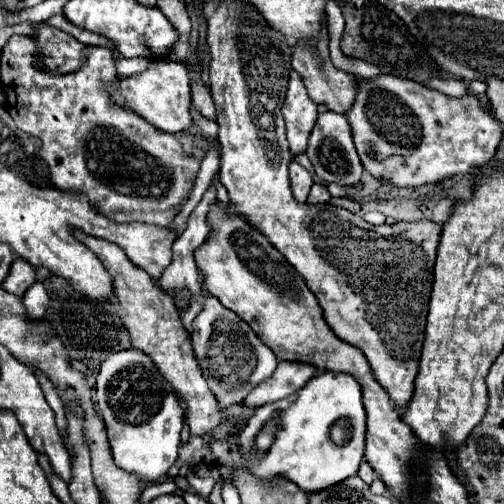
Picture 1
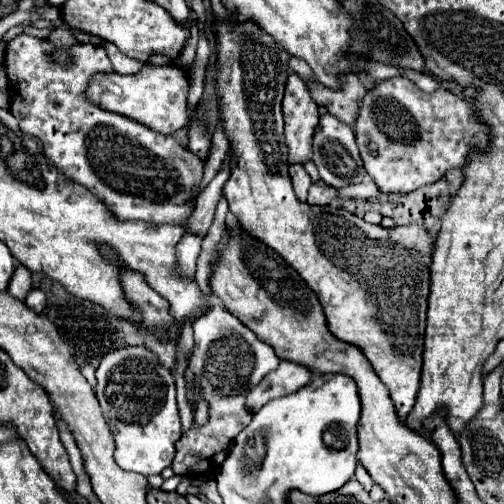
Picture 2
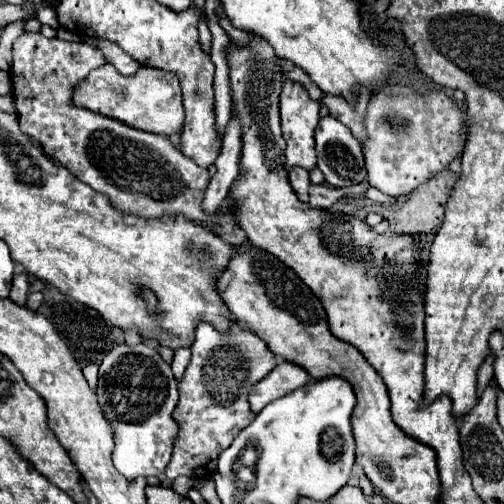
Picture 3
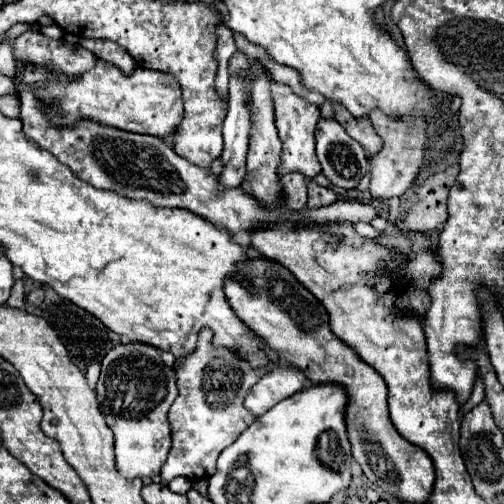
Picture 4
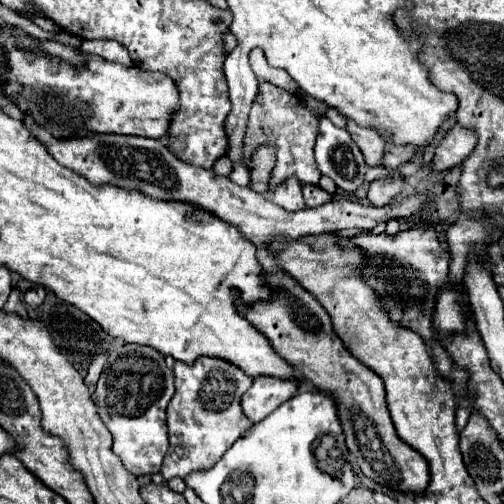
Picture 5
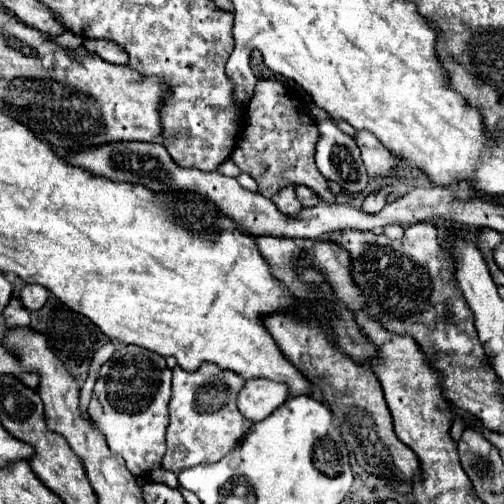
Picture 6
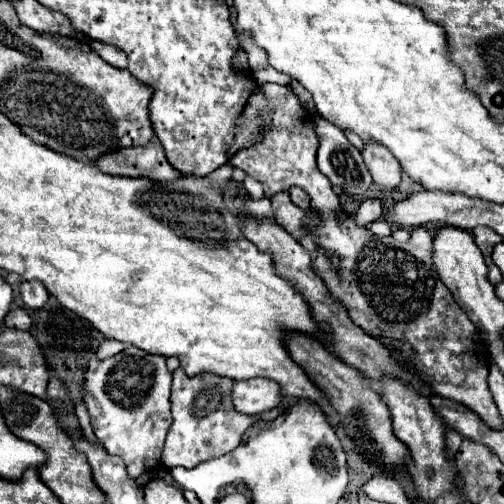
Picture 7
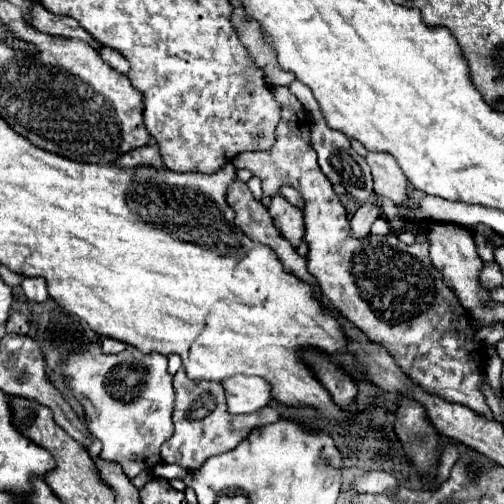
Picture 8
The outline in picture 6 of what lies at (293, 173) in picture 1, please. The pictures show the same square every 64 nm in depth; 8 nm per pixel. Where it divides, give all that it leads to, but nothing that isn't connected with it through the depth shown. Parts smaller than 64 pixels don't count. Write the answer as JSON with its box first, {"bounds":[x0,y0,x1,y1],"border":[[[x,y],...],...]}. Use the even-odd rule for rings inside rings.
{"bounds":[272,186,300,218],"border":[[[288,186],[288,188],[282,188],[280,192],[276,192],[272,196],[272,202],[276,204],[276,208],[288,216],[288,218],[294,218],[296,214],[300,214],[300,202],[296,200],[296,192],[294,192],[294,186]]]}

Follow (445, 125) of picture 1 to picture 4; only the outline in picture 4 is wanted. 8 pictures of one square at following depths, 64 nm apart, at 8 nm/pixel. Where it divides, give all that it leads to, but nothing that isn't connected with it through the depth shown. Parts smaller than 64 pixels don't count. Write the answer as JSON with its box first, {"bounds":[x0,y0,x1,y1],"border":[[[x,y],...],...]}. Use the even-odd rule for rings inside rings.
{"bounds":[370,112,428,200],"border":[[[372,112],[372,124],[380,138],[384,140],[384,148],[370,160],[372,164],[372,178],[370,178],[370,196],[374,200],[386,200],[394,196],[402,196],[412,182],[416,180],[418,172],[424,168],[424,154],[428,144],[428,130],[424,120],[390,120],[382,112]]]}

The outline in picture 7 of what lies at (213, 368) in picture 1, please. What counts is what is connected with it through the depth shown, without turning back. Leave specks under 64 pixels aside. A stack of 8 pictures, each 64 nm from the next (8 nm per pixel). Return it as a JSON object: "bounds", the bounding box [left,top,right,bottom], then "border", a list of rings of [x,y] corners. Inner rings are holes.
{"bounds":[162,368,280,468],"border":[[[182,368],[174,372],[172,398],[170,398],[174,422],[162,450],[162,464],[166,468],[174,468],[174,466],[194,468],[200,462],[228,454],[240,444],[244,432],[254,422],[272,421],[280,414],[278,408],[257,416],[246,416],[236,412],[230,400],[230,386],[232,386],[232,380],[228,378],[218,378],[218,376],[188,378]]]}

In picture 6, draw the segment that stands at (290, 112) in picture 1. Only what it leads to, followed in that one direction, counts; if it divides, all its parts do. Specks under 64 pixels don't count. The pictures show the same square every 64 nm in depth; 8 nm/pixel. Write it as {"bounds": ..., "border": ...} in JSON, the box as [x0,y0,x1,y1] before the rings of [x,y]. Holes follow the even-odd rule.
{"bounds":[230,80,336,202],"border":[[[260,80],[248,104],[244,134],[230,160],[260,184],[260,194],[266,198],[274,196],[280,188],[294,184],[308,186],[324,202],[336,202],[336,196],[328,190],[326,178],[318,172],[314,164],[316,142],[316,122],[306,114],[306,108],[298,102],[290,88],[280,82]]]}

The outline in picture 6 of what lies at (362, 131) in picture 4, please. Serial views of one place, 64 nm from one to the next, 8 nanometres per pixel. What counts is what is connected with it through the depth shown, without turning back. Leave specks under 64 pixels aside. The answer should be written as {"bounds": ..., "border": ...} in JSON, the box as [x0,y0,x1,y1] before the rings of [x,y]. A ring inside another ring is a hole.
{"bounds":[356,132,400,178],"border":[[[358,132],[356,144],[362,150],[362,160],[370,178],[388,178],[400,164],[400,160],[370,132]]]}

